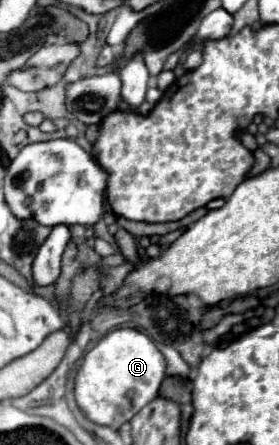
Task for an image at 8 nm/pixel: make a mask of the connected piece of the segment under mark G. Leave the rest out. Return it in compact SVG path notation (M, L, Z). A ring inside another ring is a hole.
M115 329L101 337L85 355L75 375L73 395L89 421L119 429L123 423L131 421L141 407L157 397L163 377L165 359L155 343L137 329Z

